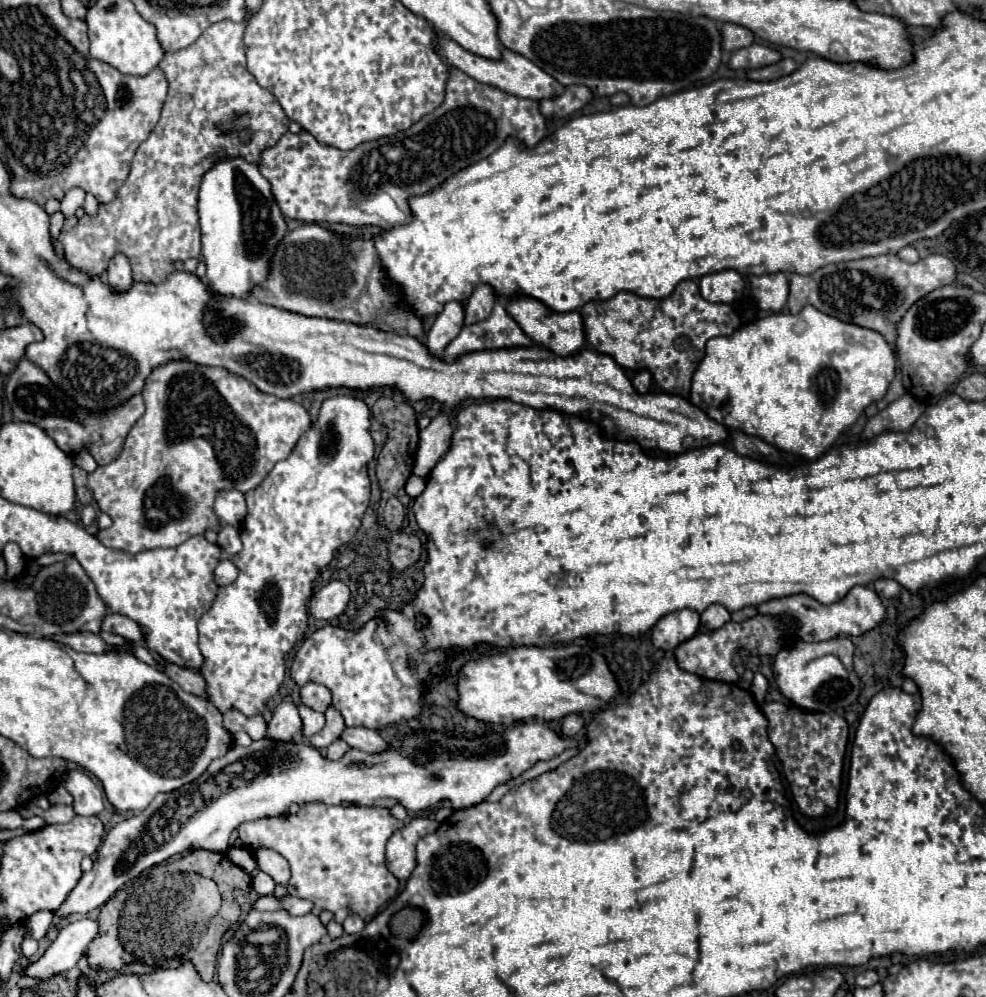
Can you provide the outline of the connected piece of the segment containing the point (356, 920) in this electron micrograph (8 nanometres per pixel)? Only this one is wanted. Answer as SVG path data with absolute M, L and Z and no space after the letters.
M351 915L351 917L347 917L347 919L343 921L343 931L345 931L347 935L359 933L363 927L365 927L365 921L363 921L361 917L357 917L357 915Z

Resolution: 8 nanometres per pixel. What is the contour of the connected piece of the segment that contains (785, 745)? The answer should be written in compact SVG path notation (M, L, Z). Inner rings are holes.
M765 703L765 717L769 719L769 741L783 765L783 775L791 787L795 803L809 817L819 817L837 807L841 785L843 755L847 749L847 721L837 713L811 713L797 705Z

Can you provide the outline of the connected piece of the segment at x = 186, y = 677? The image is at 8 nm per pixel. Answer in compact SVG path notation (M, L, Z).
M165 663L165 673L175 681L179 683L187 693L193 693L201 699L209 699L207 697L207 691L205 691L205 679L197 673L197 671L191 671L191 669L185 669L185 667L179 667L179 665L173 665L173 663Z

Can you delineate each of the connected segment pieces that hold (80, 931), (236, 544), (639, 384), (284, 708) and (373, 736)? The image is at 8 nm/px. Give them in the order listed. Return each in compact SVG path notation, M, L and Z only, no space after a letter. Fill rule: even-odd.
M81 919L65 925L57 939L47 947L43 957L31 963L25 973L37 979L49 979L51 975L73 969L79 959L87 953L89 943L99 935L97 919Z
M225 525L221 531L219 531L219 539L217 539L217 545L227 553L227 555L235 555L241 551L241 539L239 539L239 531L231 525Z
M639 371L633 377L633 387L635 387L637 393L647 393L649 387L651 387L651 373L649 371Z
M287 695L281 699L277 709L273 711L273 719L269 723L267 735L279 741L291 741L295 733L301 731L301 717L297 711L297 703Z
M345 727L341 733L341 739L347 741L355 749L363 749L367 753L379 753L387 749L389 745L379 737L377 731L365 729L365 727Z

